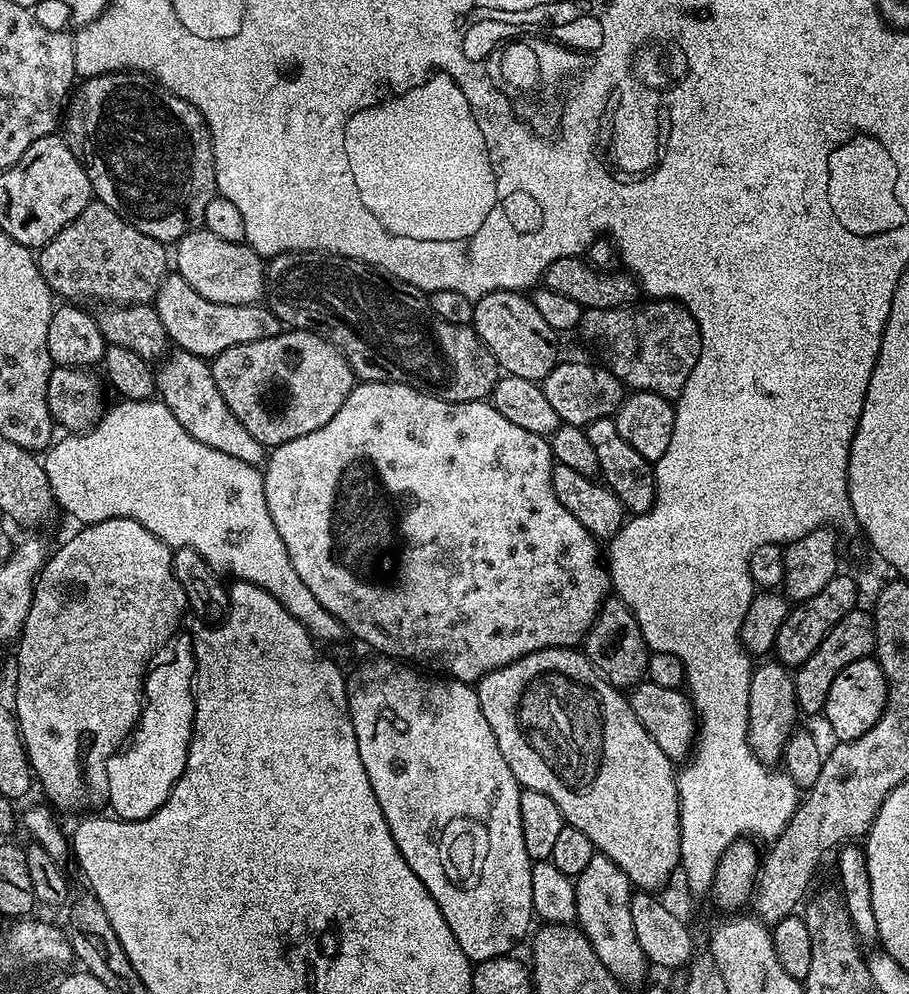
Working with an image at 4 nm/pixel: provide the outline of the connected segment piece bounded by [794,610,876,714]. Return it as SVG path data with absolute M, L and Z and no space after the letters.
M854 610L843 616L832 627L830 634L822 638L818 650L814 650L814 654L810 654L810 658L806 658L806 662L795 669L796 707L801 713L823 713L826 694L830 694L830 685L834 683L834 678L838 678L838 674L842 674L842 670L850 666L850 662L867 660L875 653L876 629L873 617L860 611Z

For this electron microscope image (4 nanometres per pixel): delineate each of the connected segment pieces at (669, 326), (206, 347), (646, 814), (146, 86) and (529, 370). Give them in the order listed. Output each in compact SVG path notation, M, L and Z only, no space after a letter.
M653 299L652 304L637 303L622 308L589 308L581 315L579 331L588 340L604 344L607 363L621 384L637 392L653 392L676 401L690 370L700 357L698 322L684 305L674 300Z
M169 273L155 298L154 307L168 332L169 341L181 351L210 360L232 346L262 341L277 336L282 330L280 320L267 305L222 304L204 299L180 273Z
M543 648L526 654L506 666L487 672L475 685L475 690L478 694L478 702L482 702L482 714L486 714L486 722L490 722L490 730L494 730L494 738L498 738L498 750L502 750L502 758L506 758L506 766L510 766L521 789L538 790L538 794L546 794L546 798L554 798L554 806L558 806L565 821L571 827L582 830L582 834L590 838L597 853L616 863L637 889L657 890L656 888L662 887L671 878L672 871L680 868L680 799L676 785L678 772L674 767L674 761L666 754L662 754L658 742L654 742L654 738L646 734L646 726L638 722L629 697L621 689L609 684L588 661L587 655L576 648Z
M125 70L87 77L75 89L67 105L62 135L74 158L78 158L86 170L93 197L155 240L175 242L186 233L199 229L210 198L218 194L212 135L202 114L190 106L190 102L167 92L143 72Z
M523 291L491 292L475 301L471 327L475 328L490 354L494 354L507 375L543 382L546 374L550 374L558 362L558 334L550 322L538 314L538 306L534 306L532 299Z

